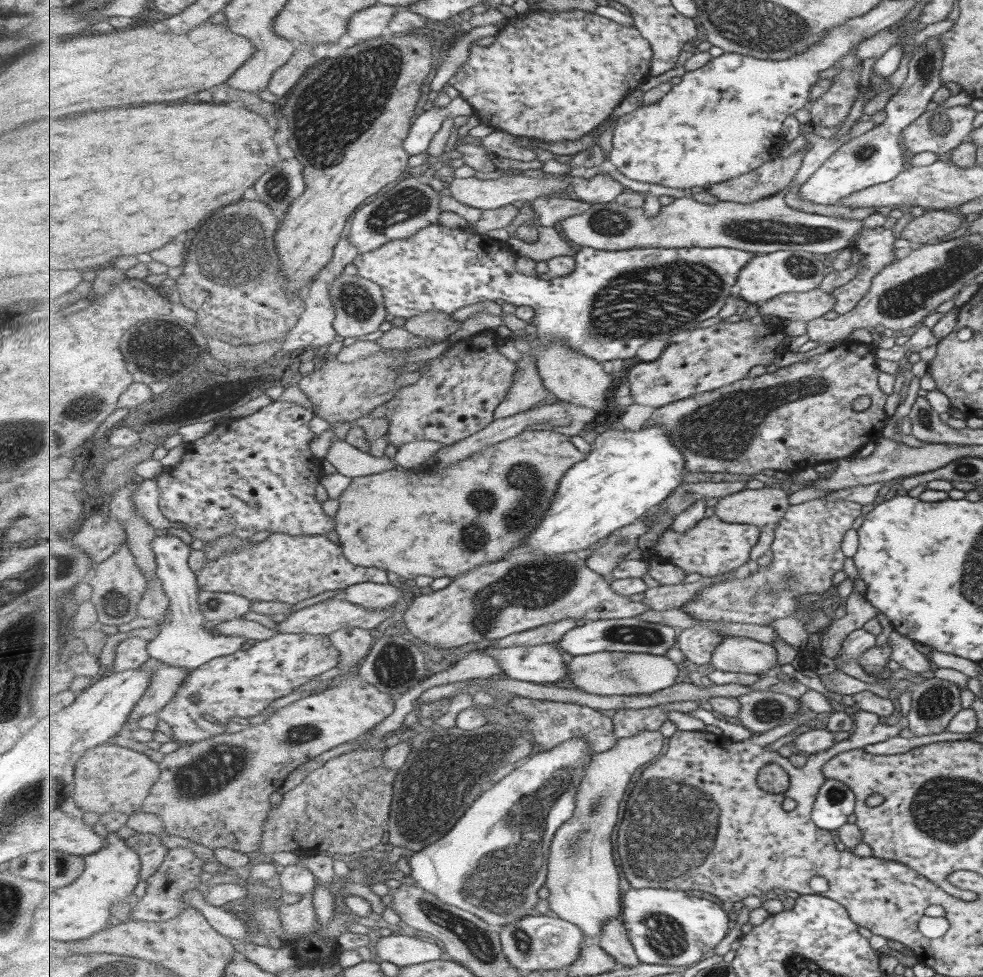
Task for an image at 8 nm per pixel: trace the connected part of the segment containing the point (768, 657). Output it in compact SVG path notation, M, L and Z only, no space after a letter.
M728 635L717 646L712 663L723 671L768 676L777 662L778 652L772 643Z

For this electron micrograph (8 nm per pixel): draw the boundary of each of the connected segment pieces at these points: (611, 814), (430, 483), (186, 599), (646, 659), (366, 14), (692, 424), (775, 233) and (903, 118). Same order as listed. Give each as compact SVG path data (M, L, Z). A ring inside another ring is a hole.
M646 731L639 735L623 738L618 744L606 752L596 753L591 765L587 768L586 778L579 786L577 807L573 818L559 830L552 845L551 871L549 872L548 886L552 890L552 906L554 910L564 916L566 920L580 925L587 934L585 944L597 944L605 924L613 918L623 916L623 896L620 888L620 870L614 858L614 830L620 822L620 804L624 802L628 788L634 780L634 774L648 762L656 760L666 748L666 737L660 731Z
M551 428L549 430L526 431L510 440L493 444L490 448L477 452L468 460L463 460L458 464L445 468L443 472L416 474L416 471L402 471L400 468L396 468L380 474L355 478L350 488L341 496L341 509L336 516L338 520L336 530L339 534L341 546L347 554L347 558L356 566L387 569L398 576L411 580L416 580L418 576L429 576L434 579L448 578L450 576L450 578L456 579L481 565L508 558L515 551L522 549L528 537L531 536L535 528L542 522L544 515L550 510L549 506L555 499L560 480L566 476L566 472L574 468L578 462L586 460L586 458L587 454L580 452L578 446L570 440L569 436L554 432Z
M157 536L154 540L154 553L159 565L158 573L164 581L166 593L171 598L171 608L167 614L166 624L160 628L160 634L150 642L150 654L166 665L188 669L191 674L211 660L228 656L240 651L243 639L220 635L213 630L206 630L206 615L202 613L199 601L201 588L196 572L190 568L192 546L178 536Z
M599 652L575 656L569 664L572 680L569 686L587 693L604 696L630 696L631 694L654 694L677 684L680 678L679 664L668 656L650 653Z
M382 2L360 11L349 24L349 34L359 42L392 34L390 23L399 11L397 7Z
M842 340L833 349L811 356L807 361L798 361L789 367L782 367L773 373L765 373L756 378L746 378L735 382L734 384L719 388L716 391L710 391L699 395L691 396L690 398L680 400L678 402L667 405L655 410L652 418L647 426L667 426L672 440L678 444L680 450L683 451L687 460L687 470L690 472L731 472L734 474L758 474L770 468L786 472L796 472L806 470L806 468L818 466L818 462L834 462L834 458L848 458L850 454L854 454L856 450L860 450L862 446L868 444L870 440L876 440L881 436L882 430L888 420L888 414L884 411L884 404L888 400L888 395L880 391L878 387L878 374L880 370L876 367L875 356L873 354L873 346L854 342L852 340ZM859 396L869 396L871 400L870 406L864 411L854 411L852 409L852 401Z
M779 193L752 204L721 201L714 206L702 204L696 198L676 199L658 216L647 216L644 208L630 208L618 202L596 204L590 211L563 221L565 235L581 247L600 250L635 248L726 248L768 254L778 251L806 251L825 255L841 251L851 244L851 238L863 228L863 221L852 218L814 216L790 208L786 196Z
M936 35L927 38L922 43L920 50L911 56L912 59L908 62L908 76L906 81L902 84L898 93L894 94L888 104L886 104L886 108L884 109L886 111L886 119L884 123L838 148L818 170L800 186L797 193L798 196L811 203L837 206L840 205L840 201L854 195L855 192L874 186L875 184L888 182L900 174L902 166L904 166L904 156L902 152L906 151L903 146L902 132L904 132L906 126L910 126L910 124L915 122L916 118L919 118L926 112L926 108L933 99L934 94L943 88L940 77L943 58L943 42L941 37L942 36Z

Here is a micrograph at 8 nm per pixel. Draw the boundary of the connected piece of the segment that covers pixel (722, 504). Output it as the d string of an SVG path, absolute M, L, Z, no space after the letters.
M763 486L721 498L715 514L728 522L763 528L769 524L778 525L790 507L790 494L786 490Z

